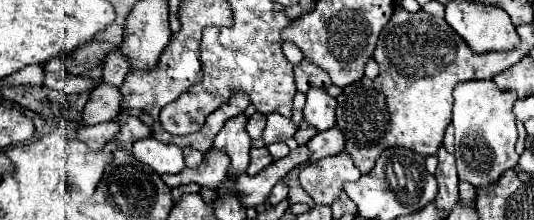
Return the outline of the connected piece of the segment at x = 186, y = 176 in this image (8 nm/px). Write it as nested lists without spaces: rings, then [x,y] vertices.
[[[208,149],[204,153],[204,163],[200,163],[196,169],[182,169],[182,173],[176,175],[162,175],[162,181],[168,187],[178,187],[186,183],[198,183],[200,187],[210,187],[218,189],[220,183],[226,179],[230,167],[230,159],[226,157],[224,151],[218,149]]]

